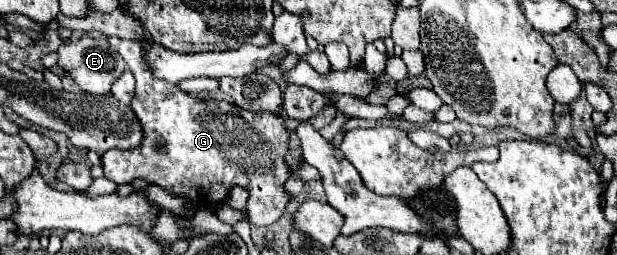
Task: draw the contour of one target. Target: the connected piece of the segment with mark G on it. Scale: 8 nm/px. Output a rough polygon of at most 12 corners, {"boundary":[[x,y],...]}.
{"boundary":[[136,78],[142,148],[102,154],[106,178],[144,178],[196,208],[238,184],[254,226],[290,200],[284,120],[220,92]]}

